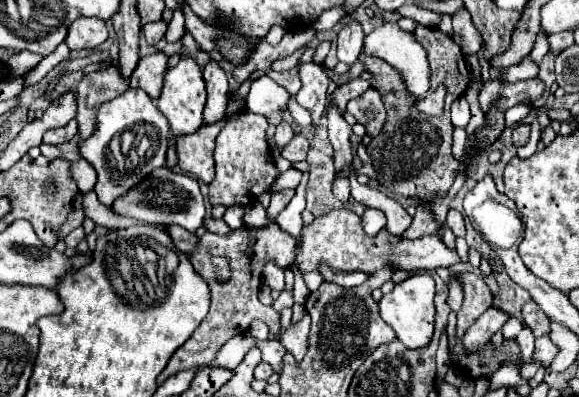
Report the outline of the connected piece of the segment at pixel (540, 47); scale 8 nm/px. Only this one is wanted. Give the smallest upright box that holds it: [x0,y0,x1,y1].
[530,29,548,63]

